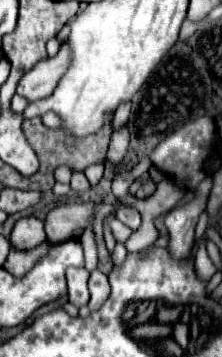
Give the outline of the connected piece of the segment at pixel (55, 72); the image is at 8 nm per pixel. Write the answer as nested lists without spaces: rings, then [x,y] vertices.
[[[62,44],[60,52],[54,58],[42,60],[40,64],[36,64],[36,68],[32,68],[28,74],[22,76],[22,80],[18,82],[18,94],[28,98],[30,102],[50,96],[58,80],[66,74],[70,62],[72,62],[70,46]]]

